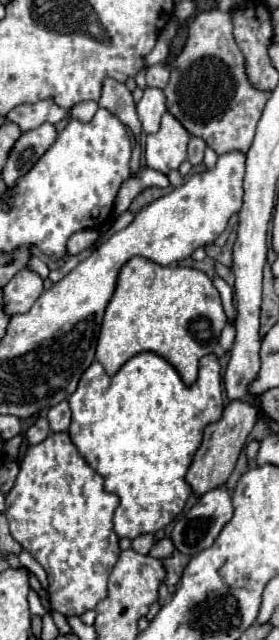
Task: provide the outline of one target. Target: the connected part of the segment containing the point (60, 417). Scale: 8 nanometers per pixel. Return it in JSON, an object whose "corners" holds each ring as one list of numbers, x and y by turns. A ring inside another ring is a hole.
{"corners":[[61,401,59,405,51,407,49,413,47,413,47,419,49,419,49,425,51,425,53,433,67,431,69,423,71,423,71,409,69,409,67,401]]}

